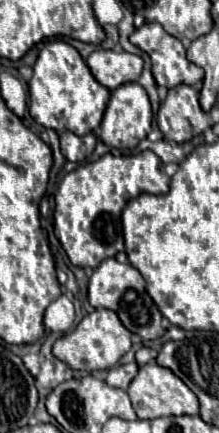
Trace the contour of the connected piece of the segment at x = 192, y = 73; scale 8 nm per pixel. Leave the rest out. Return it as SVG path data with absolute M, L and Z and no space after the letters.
M145 23L135 29L129 41L151 57L151 71L157 85L171 89L181 83L195 85L203 79L203 69L185 59L183 43L165 33L159 23Z

